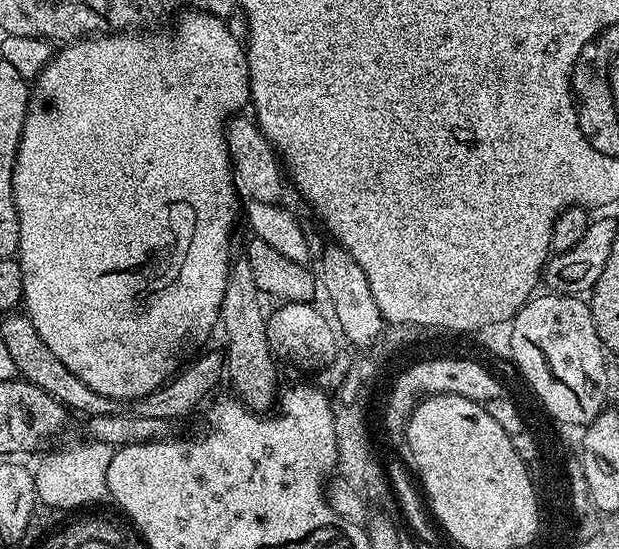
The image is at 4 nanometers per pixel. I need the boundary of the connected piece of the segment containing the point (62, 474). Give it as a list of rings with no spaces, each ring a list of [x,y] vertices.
[[[95,441],[47,455],[34,467],[36,494],[60,510],[93,504],[108,497],[107,469],[114,447]]]

